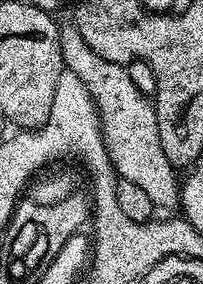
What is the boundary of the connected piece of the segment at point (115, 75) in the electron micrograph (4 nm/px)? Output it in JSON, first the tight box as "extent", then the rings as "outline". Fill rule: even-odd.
{"extent":[59,25,181,209],"outline":[[[73,25],[64,26],[60,30],[59,40],[64,68],[81,77],[85,89],[89,89],[91,99],[95,102],[95,110],[99,112],[99,121],[103,129],[103,142],[107,144],[106,156],[110,159],[118,178],[133,181],[133,185],[140,187],[149,196],[149,201],[153,201],[156,209],[178,208],[181,203],[181,185],[177,179],[175,181],[176,168],[172,167],[171,162],[165,157],[165,149],[161,149],[161,133],[157,133],[157,117],[152,100],[143,95],[137,89],[137,85],[133,85],[124,64],[105,61],[105,57],[93,53],[93,49],[85,45],[81,33]]]}

